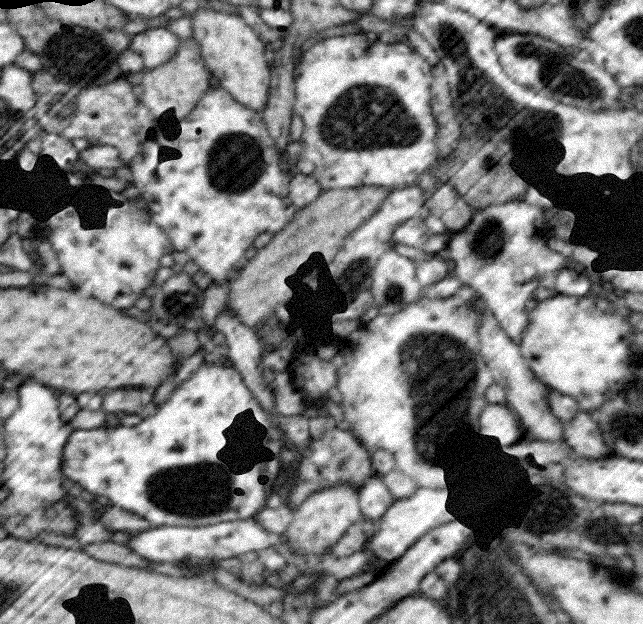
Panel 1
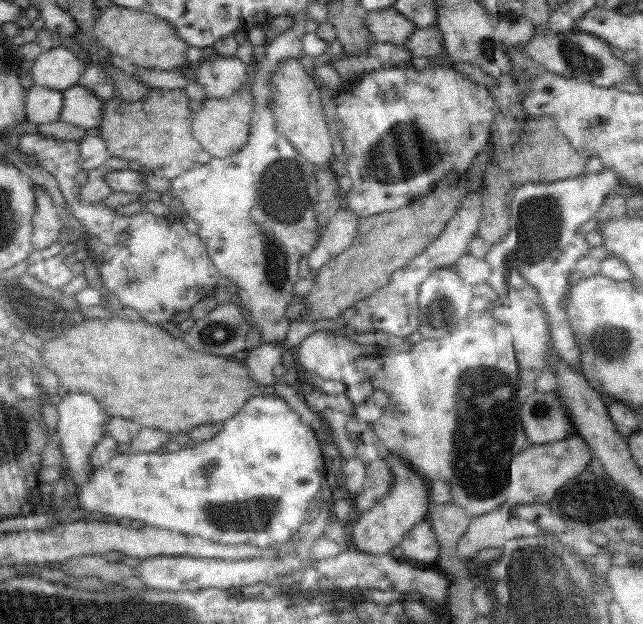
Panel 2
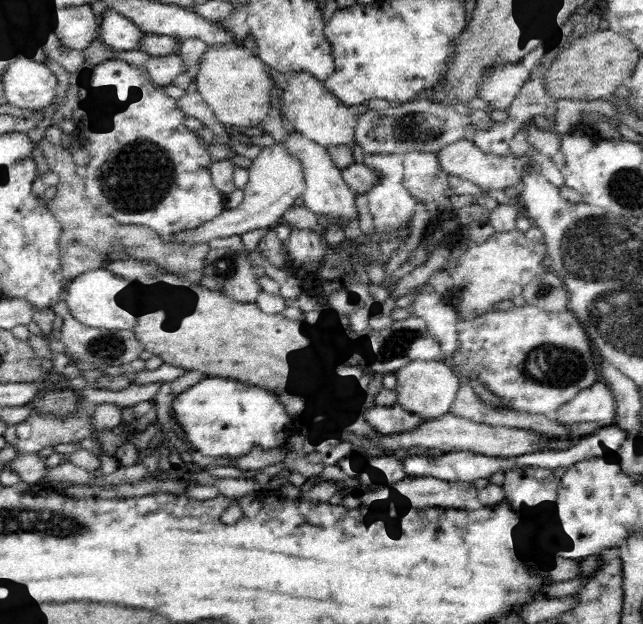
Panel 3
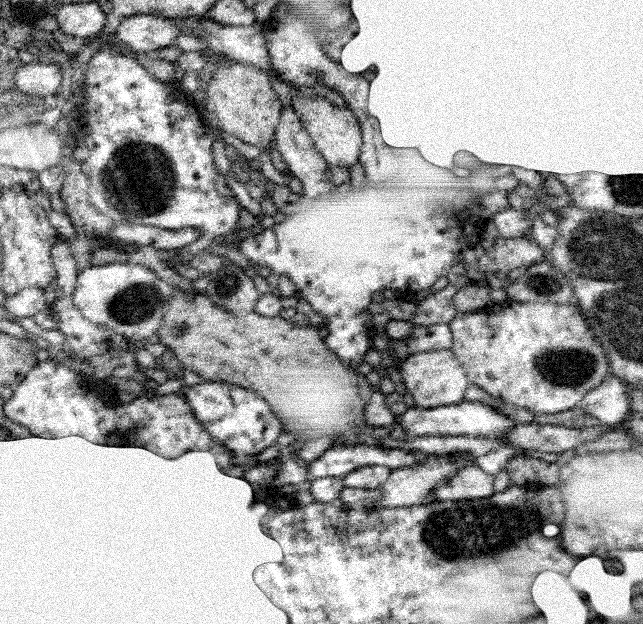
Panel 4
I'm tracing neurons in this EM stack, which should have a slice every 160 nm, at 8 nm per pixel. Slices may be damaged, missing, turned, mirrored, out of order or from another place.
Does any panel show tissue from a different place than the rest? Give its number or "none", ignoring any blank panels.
none

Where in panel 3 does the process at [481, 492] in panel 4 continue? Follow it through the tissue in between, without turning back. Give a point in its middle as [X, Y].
[412, 492]

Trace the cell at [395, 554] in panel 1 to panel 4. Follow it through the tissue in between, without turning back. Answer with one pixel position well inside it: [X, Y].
[609, 403]

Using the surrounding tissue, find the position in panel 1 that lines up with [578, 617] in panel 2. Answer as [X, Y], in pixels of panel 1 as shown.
[535, 623]

